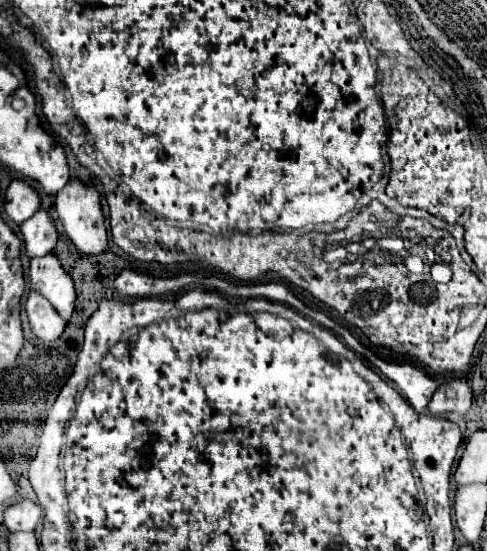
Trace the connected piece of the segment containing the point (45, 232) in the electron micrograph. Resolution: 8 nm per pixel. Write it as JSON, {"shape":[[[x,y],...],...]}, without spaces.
{"shape":[[[39,209],[33,217],[23,221],[21,223],[21,233],[23,233],[27,255],[31,259],[53,251],[53,247],[57,243],[55,221],[51,219],[51,215],[45,209]]]}

